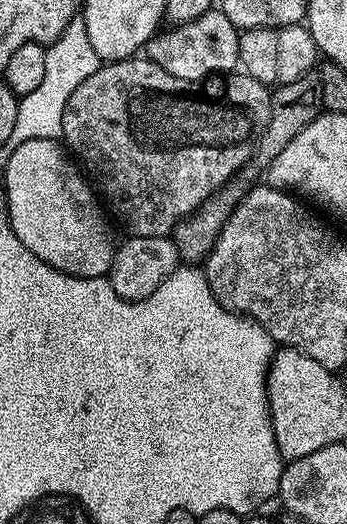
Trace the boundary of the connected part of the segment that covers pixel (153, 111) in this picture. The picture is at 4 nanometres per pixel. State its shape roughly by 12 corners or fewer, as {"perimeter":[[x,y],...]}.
{"perimeter":[[102,64],[61,138],[126,235],[251,162],[270,87]]}

